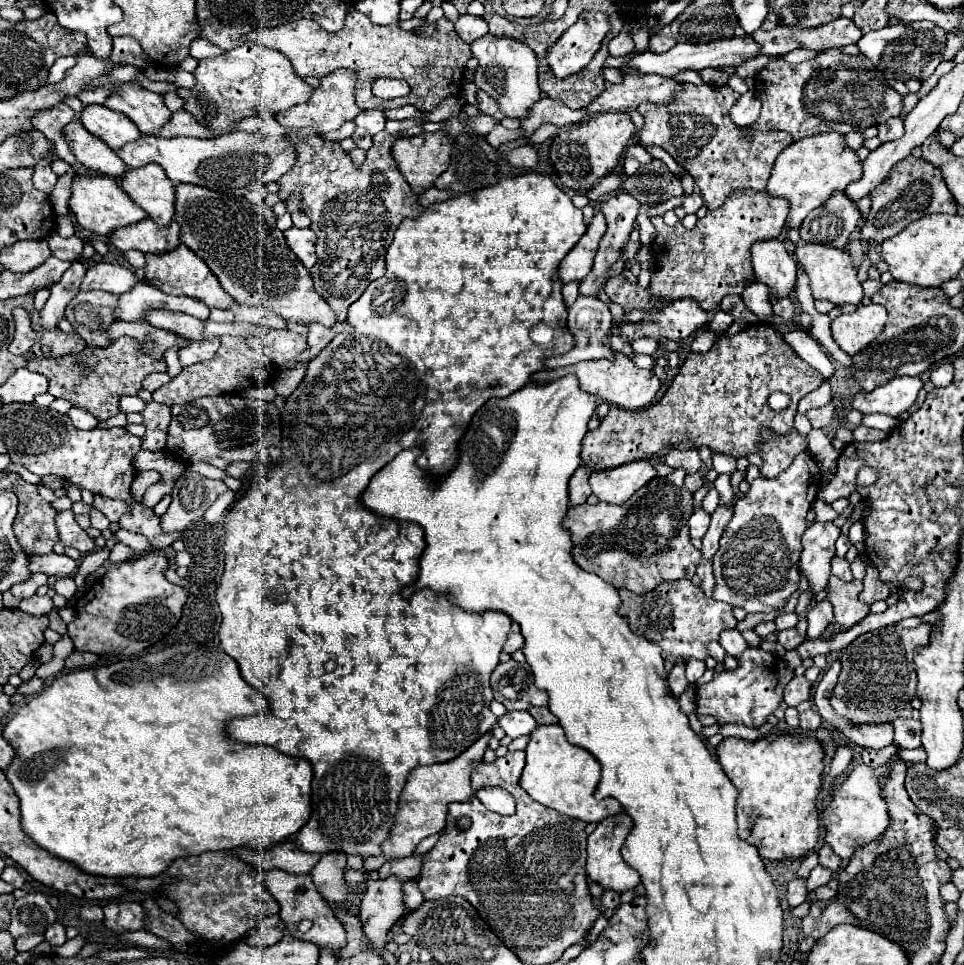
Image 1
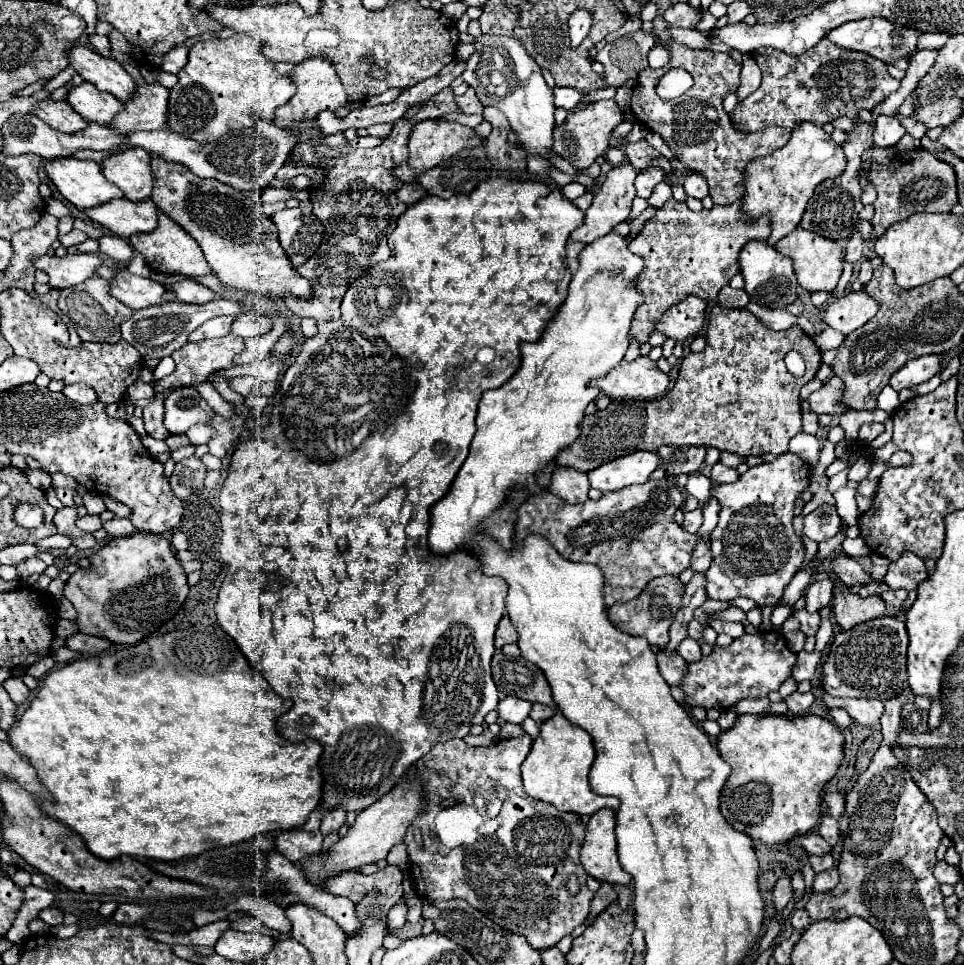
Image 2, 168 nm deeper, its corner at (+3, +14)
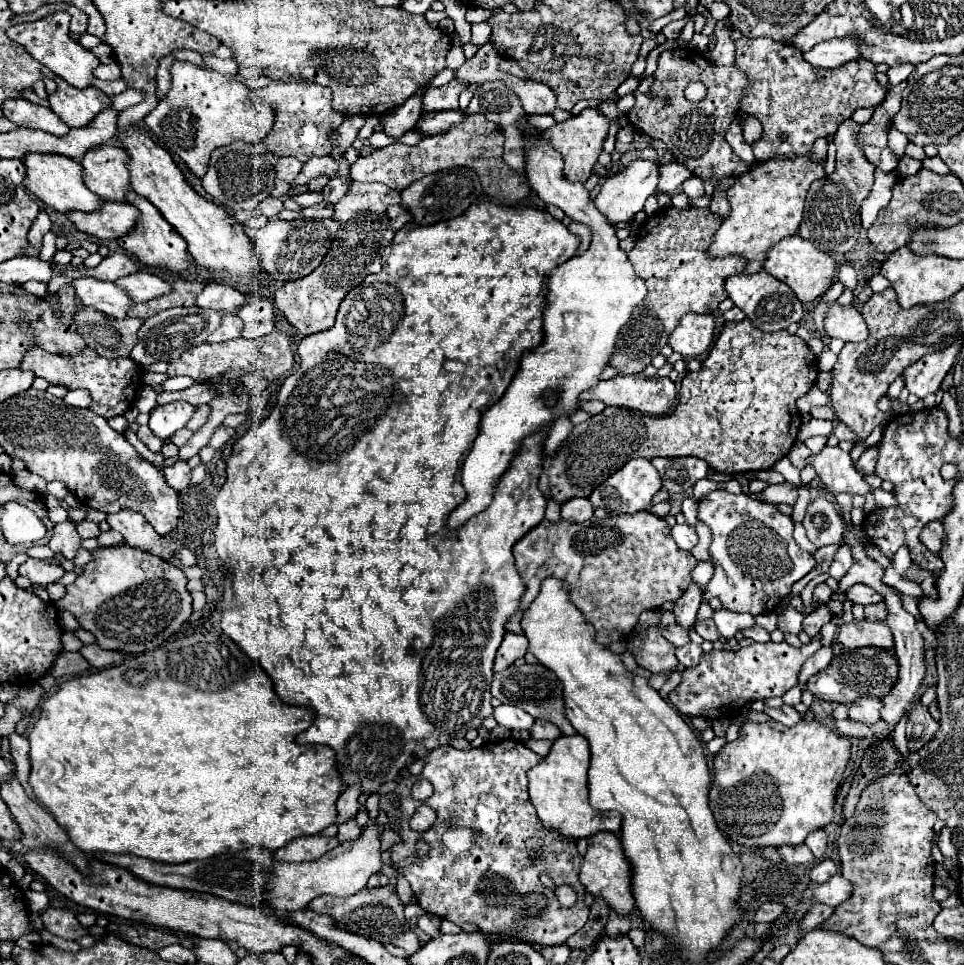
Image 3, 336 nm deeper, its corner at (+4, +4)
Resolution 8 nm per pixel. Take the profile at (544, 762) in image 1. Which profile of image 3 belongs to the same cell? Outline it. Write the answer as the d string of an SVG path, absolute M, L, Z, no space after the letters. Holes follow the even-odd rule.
M562 735L552 743L550 753L528 771L530 801L544 827L558 829L566 837L590 837L598 831L620 831L620 813L602 813L588 803L588 783L586 773L590 765L590 747L582 735Z

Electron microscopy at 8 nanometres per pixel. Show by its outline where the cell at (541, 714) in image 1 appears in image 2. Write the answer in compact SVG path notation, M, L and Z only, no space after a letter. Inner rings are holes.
M535 703L533 705L533 709L531 709L531 719L533 721L537 721L537 723L543 723L543 721L547 721L547 719L551 719L555 715L555 709L553 707L547 707L547 705L539 705L539 703Z

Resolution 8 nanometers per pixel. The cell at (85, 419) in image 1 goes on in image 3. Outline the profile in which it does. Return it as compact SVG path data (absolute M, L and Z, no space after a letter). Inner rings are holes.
M74 389L74 391L68 391L68 395L64 397L64 403L72 407L90 407L92 397L86 389Z

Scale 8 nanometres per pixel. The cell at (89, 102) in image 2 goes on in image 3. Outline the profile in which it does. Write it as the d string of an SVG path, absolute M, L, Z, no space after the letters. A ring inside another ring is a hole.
M56 77L56 83L58 91L48 95L50 109L68 127L86 127L100 111L110 107L110 97L100 89L94 87L76 89L60 77Z

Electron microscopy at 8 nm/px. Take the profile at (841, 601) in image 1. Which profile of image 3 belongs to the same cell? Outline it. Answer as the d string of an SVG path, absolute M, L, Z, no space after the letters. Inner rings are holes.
M866 617L840 625L838 641L848 649L856 649L856 647L864 647L864 645L876 645L876 647L890 649L894 645L892 633L886 627L886 623L870 621Z

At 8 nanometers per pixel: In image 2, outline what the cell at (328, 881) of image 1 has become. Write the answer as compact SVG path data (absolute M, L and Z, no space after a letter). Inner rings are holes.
M335 807L335 809L325 813L323 823L321 823L321 833L329 835L331 831L337 831L343 823L345 823L345 809L343 807Z

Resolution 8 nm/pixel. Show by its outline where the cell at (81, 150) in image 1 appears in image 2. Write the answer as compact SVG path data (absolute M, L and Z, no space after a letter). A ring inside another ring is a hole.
M43 99L31 109L31 113L61 133L77 133L87 127L87 121L83 121L83 117L79 117L79 113L75 113L65 101Z

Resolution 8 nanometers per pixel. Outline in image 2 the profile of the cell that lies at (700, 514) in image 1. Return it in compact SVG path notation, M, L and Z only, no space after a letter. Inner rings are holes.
M695 509L691 513L685 513L685 519L683 519L683 525L681 527L687 533L697 533L697 529L701 527L701 523L703 523L703 513L699 509Z

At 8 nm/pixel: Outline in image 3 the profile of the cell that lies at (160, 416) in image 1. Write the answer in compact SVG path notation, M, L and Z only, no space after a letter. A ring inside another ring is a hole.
M140 425L140 429L138 429L138 437L144 441L144 445L146 445L150 451L154 451L154 453L160 453L160 451L162 451L164 441L158 439L158 437L150 431L148 425Z

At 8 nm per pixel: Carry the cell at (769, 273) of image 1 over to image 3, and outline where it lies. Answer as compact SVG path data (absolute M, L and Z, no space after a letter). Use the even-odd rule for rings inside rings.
M764 269L754 275L746 275L746 273L730 275L726 279L726 291L728 291L730 299L734 301L734 305L740 307L746 313L746 317L754 323L754 327L758 327L764 333L774 333L774 331L786 329L790 323L800 321L804 315L802 303L798 301L794 291L780 279L766 273Z

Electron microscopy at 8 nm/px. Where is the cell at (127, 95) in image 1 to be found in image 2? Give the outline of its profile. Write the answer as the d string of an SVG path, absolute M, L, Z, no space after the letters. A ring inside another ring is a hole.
M75 45L69 51L69 65L85 81L93 83L99 91L113 93L119 101L125 101L135 91L135 81L131 75L113 59L105 59L91 47Z

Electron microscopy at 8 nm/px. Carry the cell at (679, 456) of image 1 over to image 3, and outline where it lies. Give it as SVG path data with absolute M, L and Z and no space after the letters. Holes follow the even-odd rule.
M674 457L652 459L652 465L660 473L662 487L672 495L692 489L692 485L708 475L708 463L698 457Z

